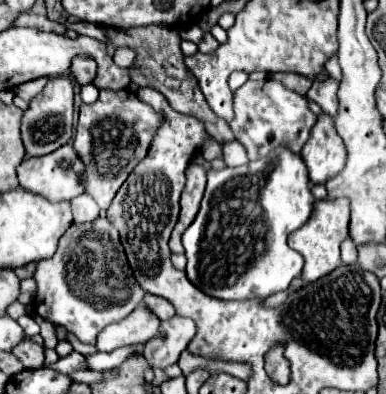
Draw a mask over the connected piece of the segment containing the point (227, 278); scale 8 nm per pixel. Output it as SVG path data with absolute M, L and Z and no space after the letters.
M284 143L278 145L278 147L274 147L264 159L250 161L250 163L246 163L246 165L242 165L242 167L232 167L232 169L226 167L226 169L220 169L220 171L210 169L210 171L208 171L208 185L206 185L206 193L204 193L200 211L198 211L194 223L192 223L192 225L184 231L184 235L182 235L182 243L184 243L186 259L188 259L188 265L186 265L186 275L188 275L188 279L190 279L200 291L204 291L206 295L216 297L216 299L232 299L232 301L256 299L256 297L260 299L260 297L268 297L268 295L274 295L274 293L278 293L278 291L288 289L290 281L302 273L304 259L302 259L302 255L300 255L298 251L294 251L294 249L288 247L286 239L288 239L288 235L290 235L292 231L300 229L300 227L308 221L308 217L310 217L310 213L312 213L312 207L314 207L314 201L316 201L316 199L314 199L314 195L312 195L312 191L310 191L310 179L308 179L308 169L306 169L304 161L300 159L298 153L290 151L290 147L286 147Z

